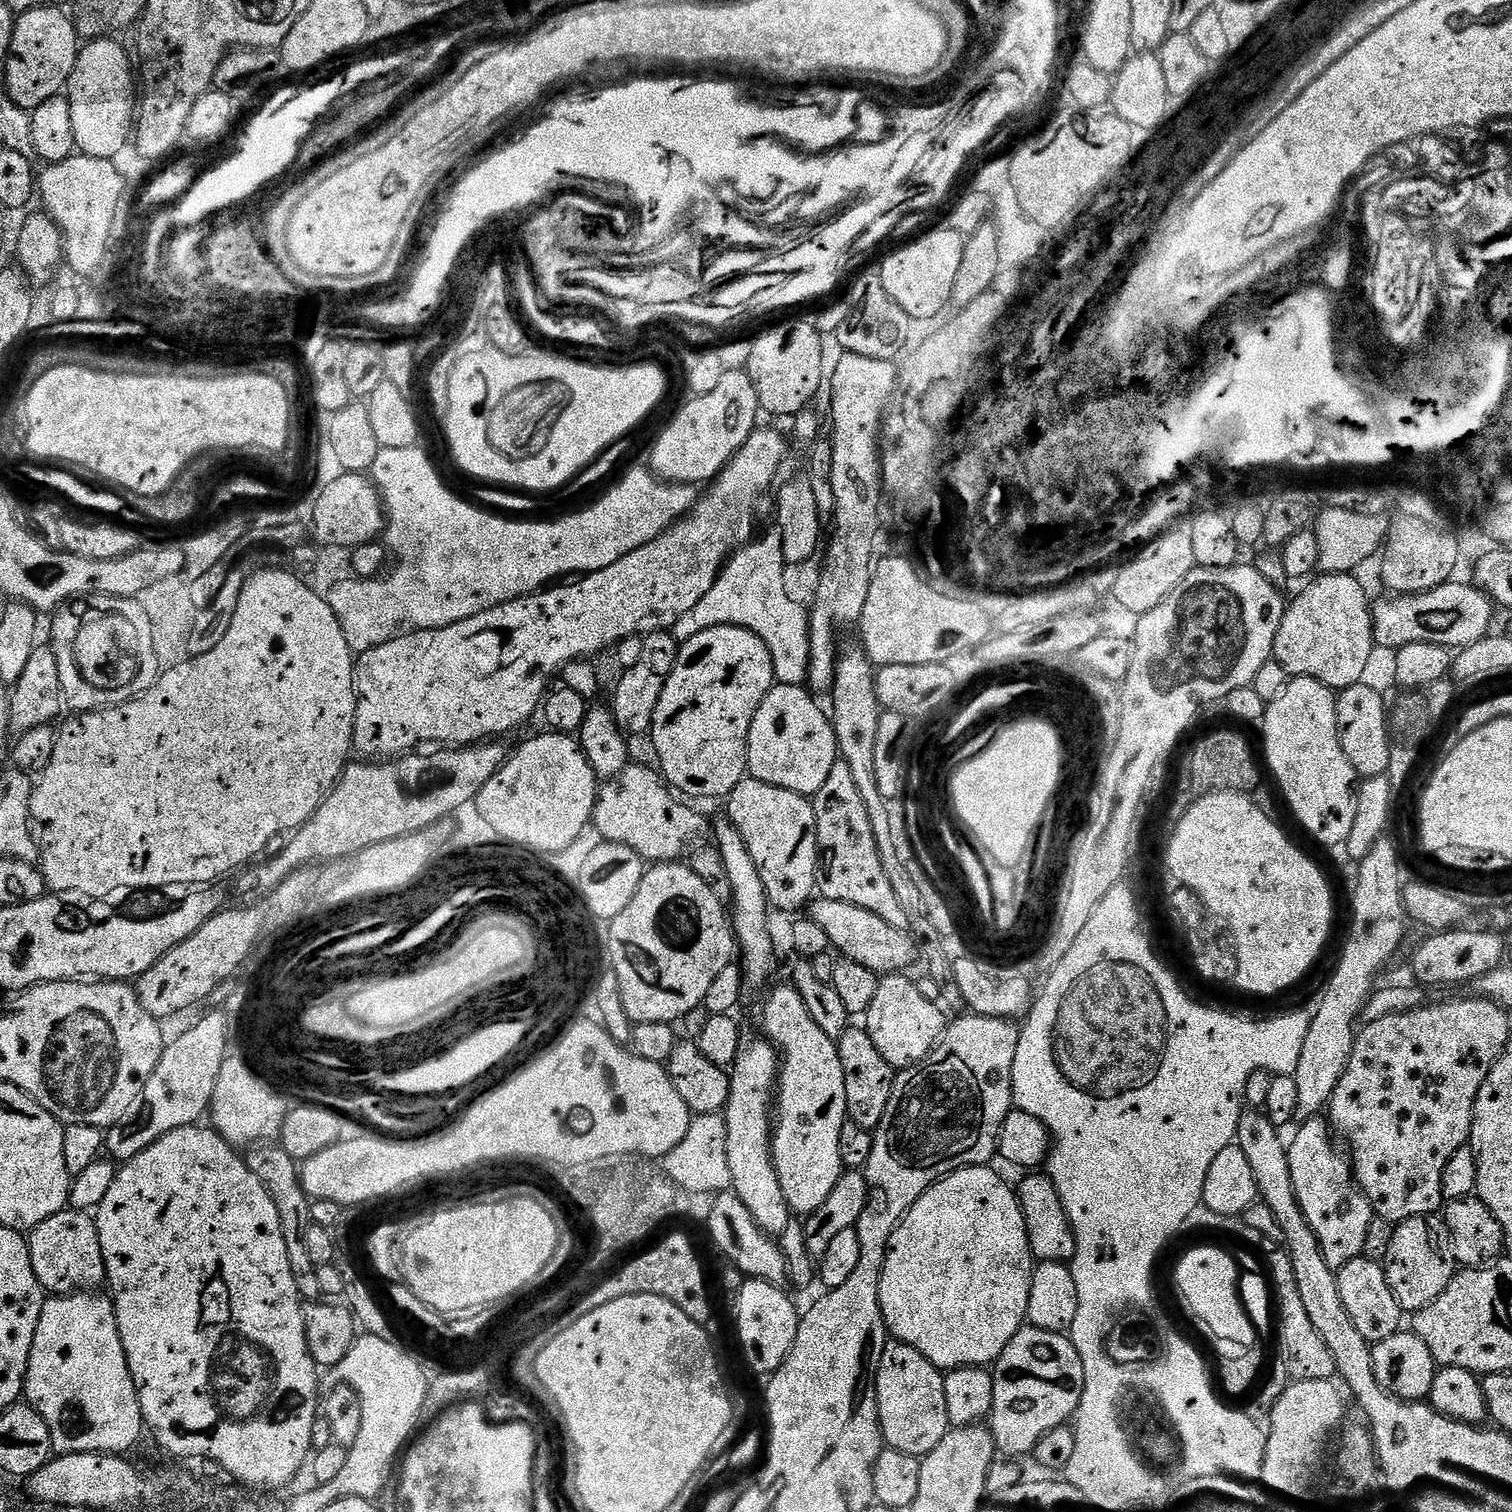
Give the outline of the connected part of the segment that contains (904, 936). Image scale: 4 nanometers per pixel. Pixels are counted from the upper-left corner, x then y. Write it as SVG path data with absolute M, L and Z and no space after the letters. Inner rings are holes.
M816 898L811 901L811 908L811 920L826 930L829 945L843 959L858 962L858 966L866 966L866 970L877 974L900 974L907 969L904 967L912 960L912 948L908 945L910 936L905 929L890 926L890 922L882 922L878 914L870 914L870 910L846 902Z

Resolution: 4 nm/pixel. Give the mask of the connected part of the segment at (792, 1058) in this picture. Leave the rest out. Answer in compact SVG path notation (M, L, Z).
M792 983L778 984L767 993L769 996L765 998L764 1009L760 1012L763 1035L776 1045L782 1057L778 1087L774 1092L772 1161L789 1208L796 1214L810 1214L818 1210L818 1206L822 1206L826 1198L830 1198L830 1190L834 1190L838 1178L846 1170L842 1154L838 1150L838 1138L842 1135L842 1126L848 1120L846 1082L842 1074L842 1058L836 1049L837 1041L831 1040L826 1030L822 1030L822 1026L818 1026L818 1022L810 1018L810 1010L806 1010L802 994L798 994Z

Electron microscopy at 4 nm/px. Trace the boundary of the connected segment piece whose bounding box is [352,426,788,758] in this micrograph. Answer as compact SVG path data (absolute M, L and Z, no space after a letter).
M757 427L756 431L750 434L750 438L732 456L731 462L727 464L720 475L711 481L708 493L701 495L697 499L696 505L687 516L670 525L665 532L661 532L658 538L646 542L638 550L628 552L618 562L614 562L605 568L599 568L597 572L589 572L573 579L571 582L560 582L555 586L545 587L543 590L533 592L531 596L519 596L516 600L506 602L502 606L494 606L482 614L474 614L457 624L451 624L445 628L422 628L419 630L408 630L403 634L397 634L385 644L374 646L370 650L359 653L354 660L354 686L356 687L356 732L352 735L352 742L357 753L361 752L364 758L392 758L401 750L408 750L411 744L416 744L419 740L437 740L435 743L440 746L467 746L481 742L491 741L493 738L504 738L507 732L512 732L515 728L520 728L532 715L537 715L542 701L553 683L552 675L559 673L564 665L571 660L582 660L595 657L595 652L604 652L615 649L620 640L629 638L630 635L644 636L650 632L662 632L675 629L676 623L682 618L682 614L690 614L706 594L714 586L716 579L720 577L720 569L728 563L729 556L736 551L740 532L744 536L751 537L752 515L756 512L756 500L760 500L768 491L773 491L777 483L776 475L780 472L780 467L784 464L784 459L788 456L788 444L784 441L784 436L776 428Z

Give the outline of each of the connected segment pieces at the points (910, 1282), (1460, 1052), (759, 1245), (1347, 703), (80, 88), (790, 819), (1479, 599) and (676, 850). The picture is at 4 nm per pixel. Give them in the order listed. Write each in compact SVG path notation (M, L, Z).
M977 1166L974 1168L959 1168L949 1176L937 1180L914 1202L912 1209L900 1220L899 1226L888 1243L884 1269L880 1275L880 1305L884 1315L884 1327L895 1339L903 1344L914 1346L934 1367L941 1370L953 1368L975 1368L977 1366L995 1365L996 1359L1006 1350L1010 1338L1025 1327L1030 1306L1030 1282L1034 1257L1030 1250L1030 1238L1026 1234L1026 1222L1020 1209L1020 1198L1015 1187L1012 1188L992 1169L992 1166Z
M1479 994L1471 995L1464 996L1461 1000L1444 1000L1441 1004L1428 1002L1425 1003L1424 1007L1416 1008L1412 1012L1390 1014L1377 1020L1368 1020L1365 1023L1365 1028L1361 1027L1355 1033L1348 1064L1345 1066L1341 1080L1333 1092L1332 1099L1328 1101L1326 1116L1331 1127L1341 1137L1344 1135L1348 1139L1349 1145L1347 1144L1347 1147L1350 1149L1355 1183L1361 1192L1368 1195L1373 1213L1381 1216L1383 1220L1388 1221L1393 1226L1410 1218L1431 1217L1441 1211L1442 1205L1445 1203L1442 1194L1442 1170L1446 1170L1446 1162L1450 1158L1450 1154L1454 1154L1454 1150L1463 1148L1469 1143L1472 1135L1472 1111L1474 1110L1474 1102L1478 1098L1478 1090L1482 1090L1482 1082L1486 1082L1494 1062L1502 1054L1506 1042L1510 1039L1510 1032L1508 1032L1509 1013L1492 1000L1485 1000Z
M729 1190L719 1193L708 1205L706 1221L708 1221L708 1236L712 1239L713 1246L725 1256L724 1260L729 1265L735 1265L745 1277L765 1280L777 1286L783 1285L788 1280L786 1258L779 1243L759 1228L750 1210L742 1206L735 1192Z
M1361 682L1349 688L1339 689L1336 697L1336 717L1338 718L1338 738L1342 742L1342 754L1350 758L1357 777L1387 773L1390 766L1390 742L1388 741L1388 715L1384 696L1368 682Z
M96 38L85 43L75 60L74 70L68 79L66 95L70 102L70 116L73 119L73 133L77 151L94 158L117 159L119 153L129 145L136 113L136 80L130 70L125 50L114 40Z
M745 778L726 798L727 819L742 834L758 866L769 905L780 912L796 912L818 892L820 849L816 846L816 815L812 800L794 790Z
M1449 582L1438 586L1429 592L1417 596L1385 595L1385 600L1375 601L1372 604L1372 639L1375 647L1395 650L1402 646L1410 646L1410 642L1434 642L1438 646L1449 650L1469 648L1483 636L1489 635L1492 628L1492 608L1494 604L1486 592L1469 584L1456 584Z
M629 763L617 776L612 777L599 789L596 808L592 811L591 823L601 832L605 841L630 846L645 862L679 861L684 851L689 851L688 843L704 828L704 820L692 808L675 800L673 789L662 779L655 767Z

